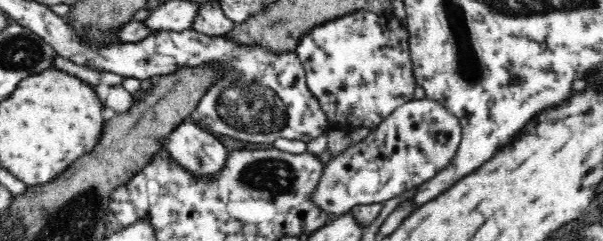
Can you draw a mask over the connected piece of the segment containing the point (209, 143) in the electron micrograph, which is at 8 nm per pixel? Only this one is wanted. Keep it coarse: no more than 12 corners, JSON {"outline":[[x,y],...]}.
{"outline":[[180,124],[165,144],[196,180],[224,171],[229,151],[203,126]]}

